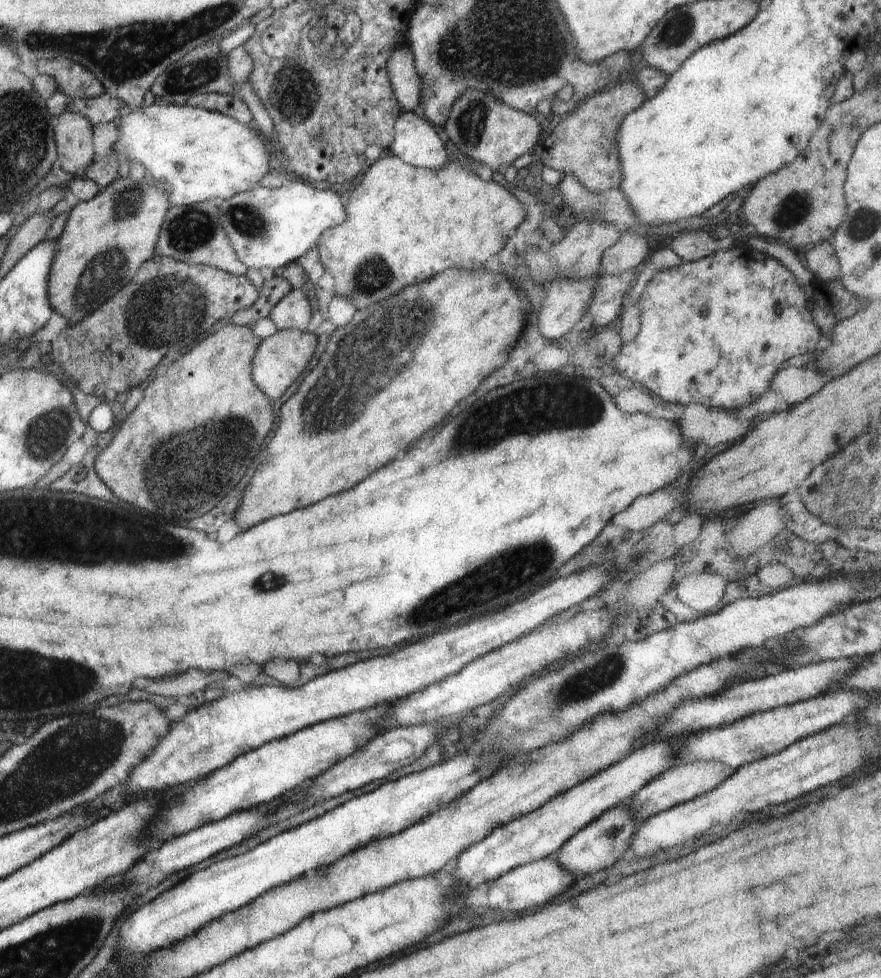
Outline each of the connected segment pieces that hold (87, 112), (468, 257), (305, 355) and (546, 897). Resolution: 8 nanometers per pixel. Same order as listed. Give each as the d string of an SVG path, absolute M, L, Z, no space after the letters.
M106 92L93 99L72 99L66 111L82 113L96 124L117 120L125 112L123 102Z
M388 152L382 154L376 162L367 164L366 171L362 173L361 182L358 184L358 188L355 188L350 195L348 204L345 204L345 209L347 210L347 219L342 224L329 228L324 232L320 237L317 248L321 263L334 274L334 280L336 280L334 290L336 290L336 294L338 296L340 294L350 296L352 302L356 304L356 308L368 308L368 306L372 306L372 304L396 294L400 288L404 288L408 284L418 284L422 280L428 280L434 274L442 272L442 270L446 270L450 266L460 266L460 268L466 268L466 270L480 270L484 268L486 260L503 249L511 232L514 232L522 224L527 215L527 210L518 200L518 197L510 189L501 186L500 183L496 184L496 181L483 180L482 177L474 176L474 174L466 172L464 168L450 163L444 163L435 169L415 167Z
M288 329L277 331L274 335L266 337L259 344L252 361L252 374L256 386L272 401L280 398L290 385L302 372L317 347L317 335L308 331Z
M546 857L525 865L517 866L512 870L499 876L490 883L488 890L488 904L492 908L500 908L500 910L528 910L528 908L538 908L550 900L554 900L556 896L560 896L562 892L570 890L574 886L576 880L580 880L582 876L575 875L566 867L563 867L555 858Z

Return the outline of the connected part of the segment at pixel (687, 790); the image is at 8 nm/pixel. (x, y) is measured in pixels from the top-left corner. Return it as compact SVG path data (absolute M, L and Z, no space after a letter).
M693 760L687 763L682 762L645 784L635 797L624 805L641 817L653 817L662 811L678 807L714 790L728 778L729 772L720 761Z

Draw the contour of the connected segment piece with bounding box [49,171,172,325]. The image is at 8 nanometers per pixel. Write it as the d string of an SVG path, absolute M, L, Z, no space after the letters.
M146 171L143 179L140 180L138 184L134 184L128 175L125 178L118 176L109 185L106 185L101 189L94 198L91 198L89 201L80 201L80 203L70 211L70 217L68 217L63 232L59 238L57 238L59 240L59 250L55 255L51 276L49 277L49 300L58 312L68 318L66 325L73 325L79 320L82 320L85 316L88 316L91 312L94 312L97 308L102 307L108 299L114 297L120 290L122 290L122 288L126 287L132 279L136 278L136 274L142 264L154 258L160 229L163 227L167 210L171 206L172 204L169 199L169 186L166 183L155 181L155 178L150 174L150 171Z

